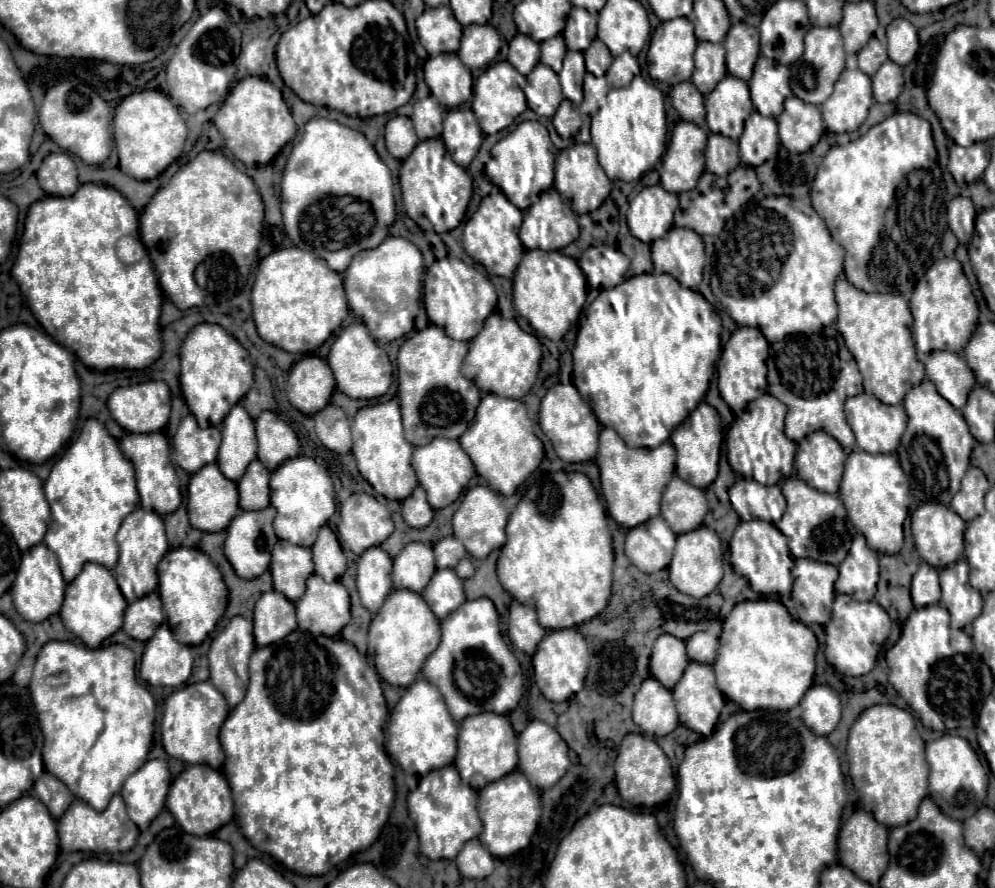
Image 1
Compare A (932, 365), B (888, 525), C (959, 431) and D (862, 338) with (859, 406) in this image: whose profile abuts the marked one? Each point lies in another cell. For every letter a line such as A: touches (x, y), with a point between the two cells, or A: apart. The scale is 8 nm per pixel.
A: apart
B: touches (874, 453)
C: touches (904, 430)
D: touches (878, 398)

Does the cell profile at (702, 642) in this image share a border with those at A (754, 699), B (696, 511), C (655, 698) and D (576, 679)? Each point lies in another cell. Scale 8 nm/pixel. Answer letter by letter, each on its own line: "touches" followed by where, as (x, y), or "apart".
A: touches (718, 644)
B: apart
C: apart
D: apart

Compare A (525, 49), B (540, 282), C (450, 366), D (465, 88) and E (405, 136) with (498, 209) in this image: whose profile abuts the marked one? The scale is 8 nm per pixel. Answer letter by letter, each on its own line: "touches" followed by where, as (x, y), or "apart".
A: apart
B: touches (517, 263)
C: apart
D: apart
E: apart

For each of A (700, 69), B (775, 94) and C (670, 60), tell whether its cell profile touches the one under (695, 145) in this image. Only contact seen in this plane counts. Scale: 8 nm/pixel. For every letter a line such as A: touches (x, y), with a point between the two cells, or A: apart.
A: apart
B: apart
C: apart

